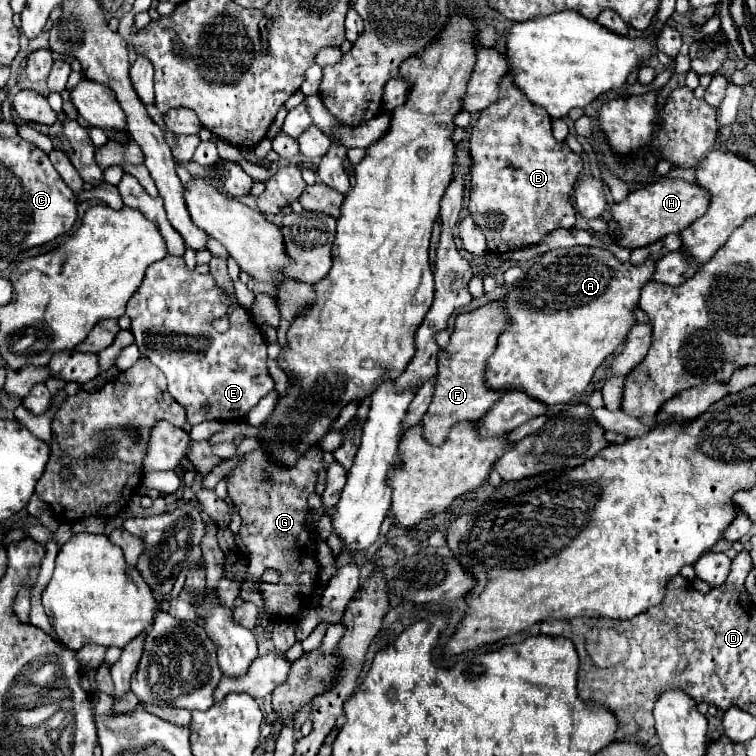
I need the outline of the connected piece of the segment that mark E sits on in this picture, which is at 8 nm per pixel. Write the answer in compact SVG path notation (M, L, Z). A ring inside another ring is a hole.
M168 254L164 260L150 264L140 288L128 300L126 314L132 320L132 332L136 336L140 352L166 374L168 392L186 408L186 416L192 426L204 420L226 422L234 418L246 418L250 408L254 408L260 398L264 398L276 388L276 382L268 372L268 344L260 328L252 322L252 318L242 306L228 312L228 298L216 286L212 276L186 270L184 258ZM226 314L230 314L230 328L226 334L218 334L212 322Z

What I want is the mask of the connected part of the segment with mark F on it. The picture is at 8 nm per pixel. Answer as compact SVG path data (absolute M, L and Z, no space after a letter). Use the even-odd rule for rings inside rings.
M494 300L478 310L458 314L450 344L438 356L438 384L434 390L432 404L424 414L424 434L426 434L424 438L430 444L440 446L448 438L452 426L466 420L480 420L504 396L506 390L486 388L488 384L484 376L486 376L488 358L496 350L500 332L508 326L510 326L510 318L500 300Z

